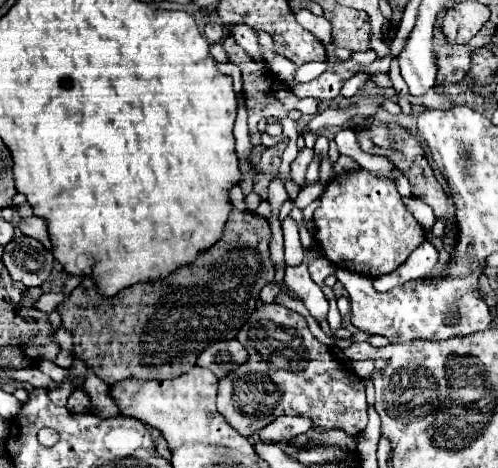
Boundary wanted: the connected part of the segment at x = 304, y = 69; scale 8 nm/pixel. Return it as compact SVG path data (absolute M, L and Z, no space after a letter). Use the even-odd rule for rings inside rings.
M325 60L325 62L311 62L311 64L303 64L303 66L299 66L297 68L297 74L295 74L295 80L297 82L311 82L311 80L315 80L323 70L327 70L327 66L329 66L329 60Z

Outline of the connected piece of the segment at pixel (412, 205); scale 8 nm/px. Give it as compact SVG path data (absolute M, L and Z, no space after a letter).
M409 196L409 198L403 198L403 206L409 208L409 212L415 216L415 220L425 228L425 230L431 230L433 224L435 224L435 214L433 210L419 198L415 196Z

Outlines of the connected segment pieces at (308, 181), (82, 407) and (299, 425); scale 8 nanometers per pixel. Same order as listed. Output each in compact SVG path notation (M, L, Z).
M315 156L315 160L309 164L309 170L307 170L307 176L305 176L305 184L303 188L307 186L313 186L319 182L319 156Z
M75 390L67 402L67 410L73 412L87 412L91 408L91 400L83 390Z
M281 416L259 432L259 438L267 444L285 444L291 438L305 434L311 428L311 420L303 416Z

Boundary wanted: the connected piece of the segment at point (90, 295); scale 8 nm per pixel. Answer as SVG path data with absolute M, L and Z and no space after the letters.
M233 208L223 238L213 248L199 254L191 266L179 268L161 282L135 284L113 298L105 298L97 294L91 278L83 278L83 282L55 308L61 314L63 328L73 334L75 358L97 364L97 376L107 386L125 378L165 380L189 372L209 342L215 344L219 340L235 338L243 322L253 314L261 288L275 276L275 264L269 258L269 240L271 228L265 218Z

